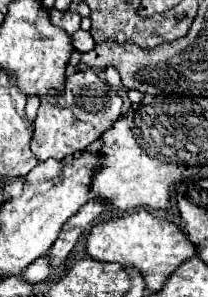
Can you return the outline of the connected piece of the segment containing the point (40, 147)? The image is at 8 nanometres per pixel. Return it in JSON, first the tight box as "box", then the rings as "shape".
{"box":[30,70,122,162],"shape":[[[78,70],[66,78],[66,88],[58,96],[58,106],[50,106],[42,102],[38,108],[38,116],[34,120],[34,136],[30,140],[30,148],[34,156],[44,162],[48,158],[64,160],[66,156],[74,156],[88,148],[94,140],[100,138],[118,118],[120,118],[122,98],[118,90],[114,90],[108,82],[104,82],[92,70]]]}

